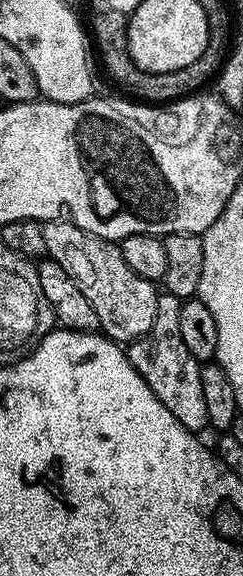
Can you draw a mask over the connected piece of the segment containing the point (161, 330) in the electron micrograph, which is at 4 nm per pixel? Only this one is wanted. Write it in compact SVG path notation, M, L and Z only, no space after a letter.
M162 291L157 298L155 322L151 322L151 330L138 340L128 345L129 364L139 370L143 382L155 390L155 398L187 426L187 430L201 434L204 428L210 427L207 418L207 405L203 398L203 382L201 381L201 364L187 350L183 342L183 334L179 331L179 310L183 301L175 294Z

